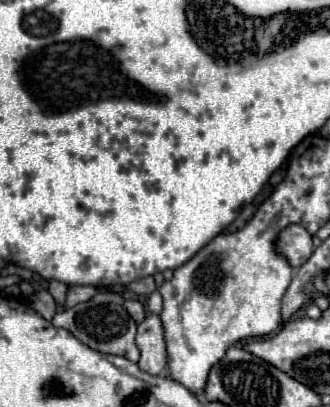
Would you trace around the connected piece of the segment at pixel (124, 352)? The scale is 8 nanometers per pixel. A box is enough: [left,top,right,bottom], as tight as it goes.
[53,302,139,362]

